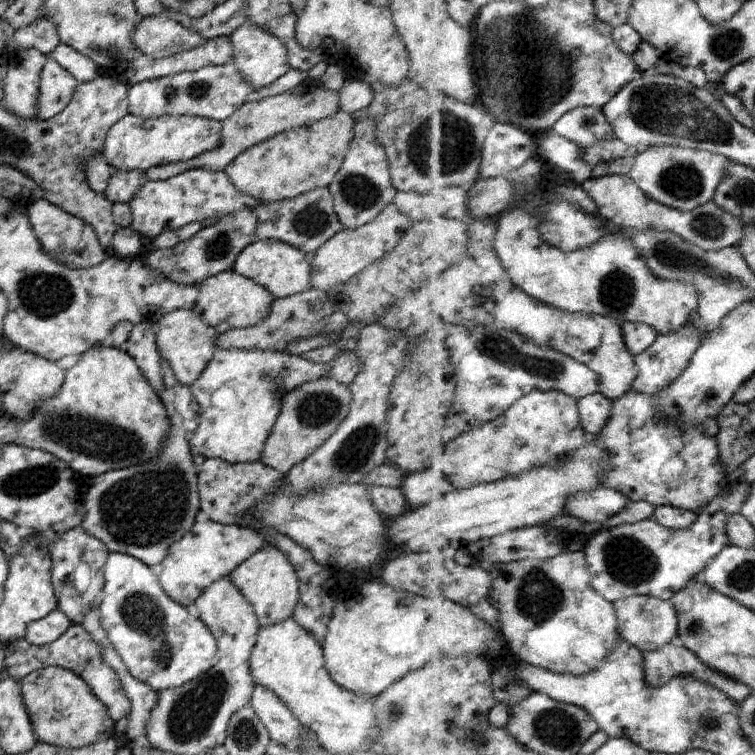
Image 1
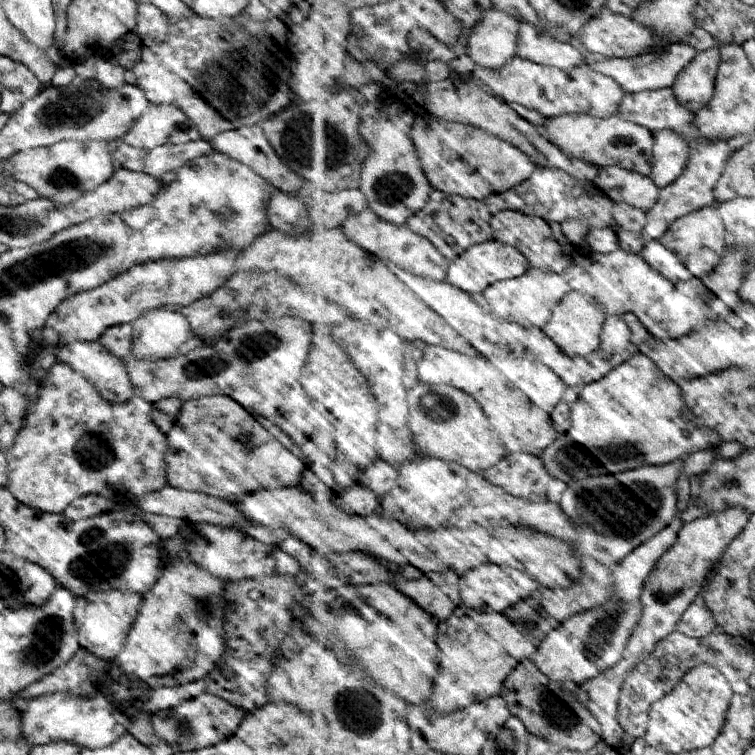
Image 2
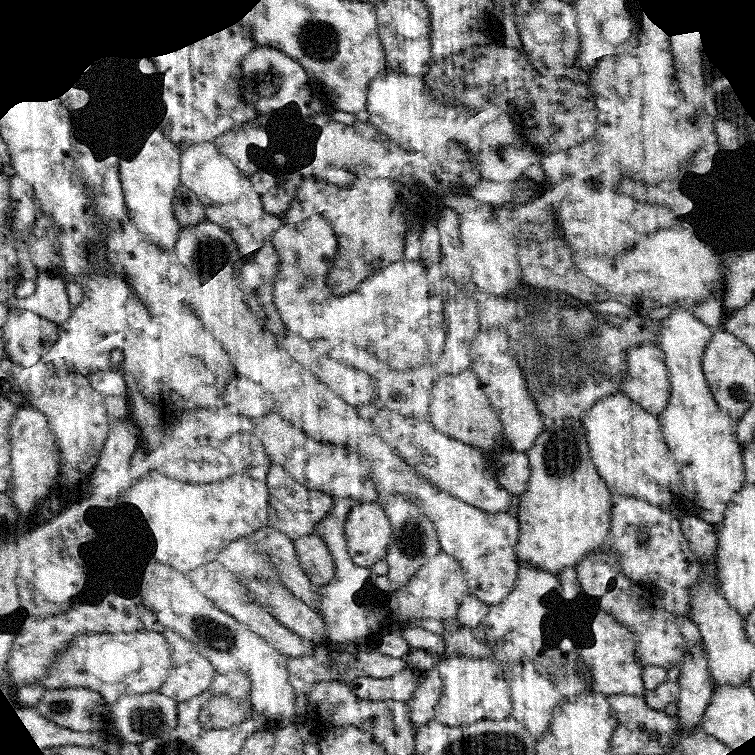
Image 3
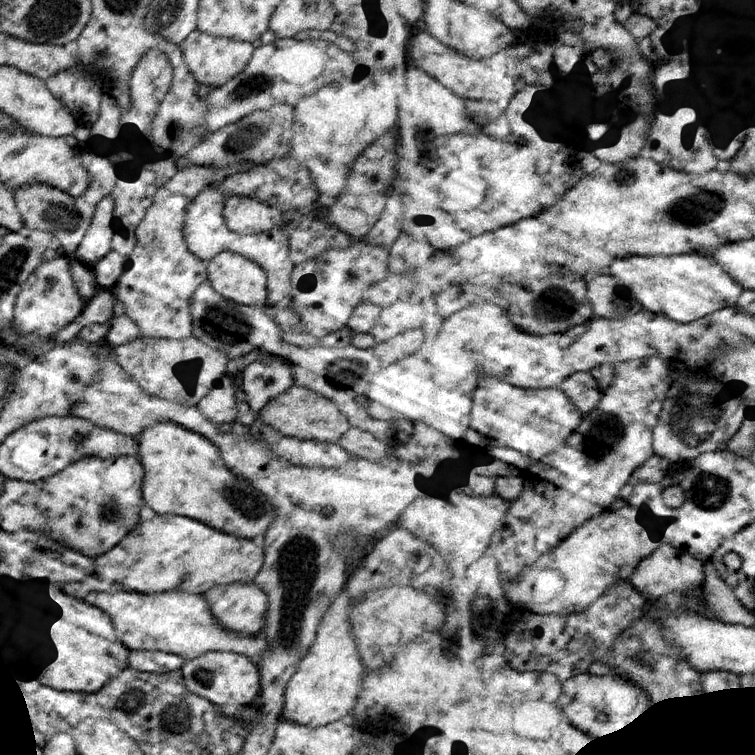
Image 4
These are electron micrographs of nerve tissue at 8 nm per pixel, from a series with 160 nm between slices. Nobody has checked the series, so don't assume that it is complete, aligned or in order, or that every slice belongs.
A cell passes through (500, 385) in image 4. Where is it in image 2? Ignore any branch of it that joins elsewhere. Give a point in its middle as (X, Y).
(216, 447)

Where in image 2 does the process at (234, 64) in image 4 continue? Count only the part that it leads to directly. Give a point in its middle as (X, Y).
(536, 44)

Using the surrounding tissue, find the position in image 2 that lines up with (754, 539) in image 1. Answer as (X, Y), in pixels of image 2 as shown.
(0, 539)

